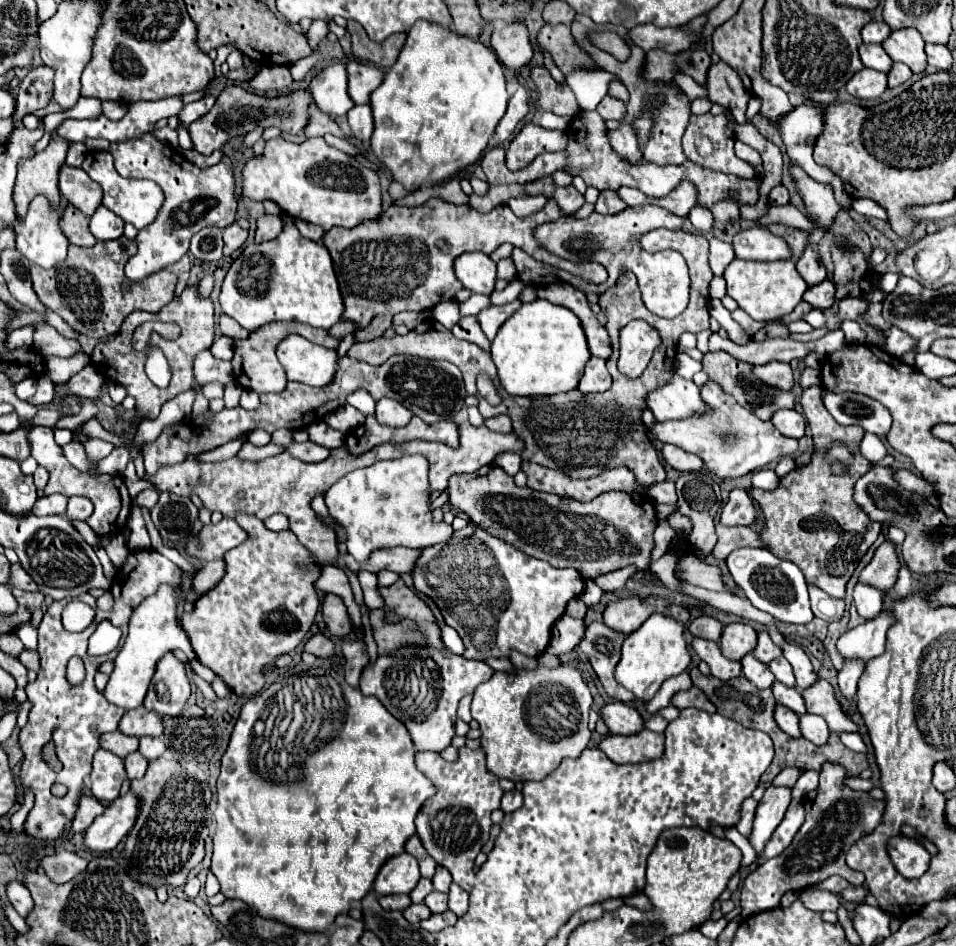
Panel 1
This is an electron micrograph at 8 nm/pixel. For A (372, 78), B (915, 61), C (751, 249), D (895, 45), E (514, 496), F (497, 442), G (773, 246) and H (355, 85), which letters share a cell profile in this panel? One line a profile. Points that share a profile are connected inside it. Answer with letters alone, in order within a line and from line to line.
A H
B D
C G
E
F

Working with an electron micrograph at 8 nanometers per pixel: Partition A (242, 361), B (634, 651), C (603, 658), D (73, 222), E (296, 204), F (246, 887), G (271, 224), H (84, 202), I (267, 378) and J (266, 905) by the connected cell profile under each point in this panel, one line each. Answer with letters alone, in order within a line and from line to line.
A I
B
C
D
E
F J
G
H

